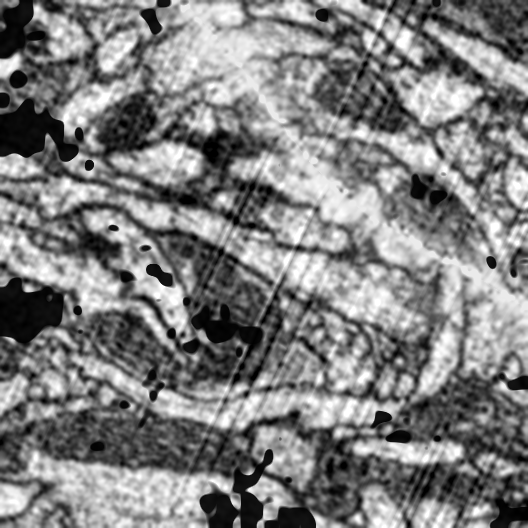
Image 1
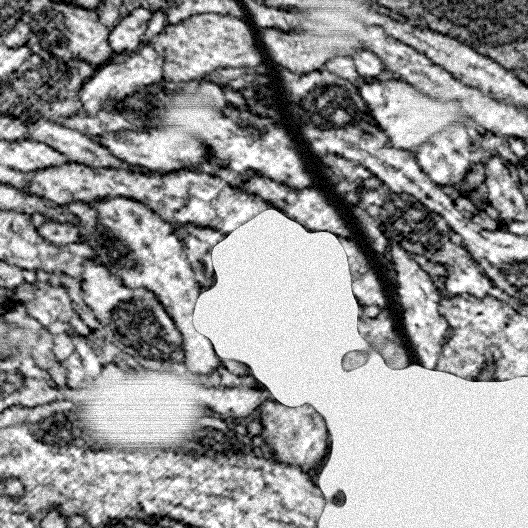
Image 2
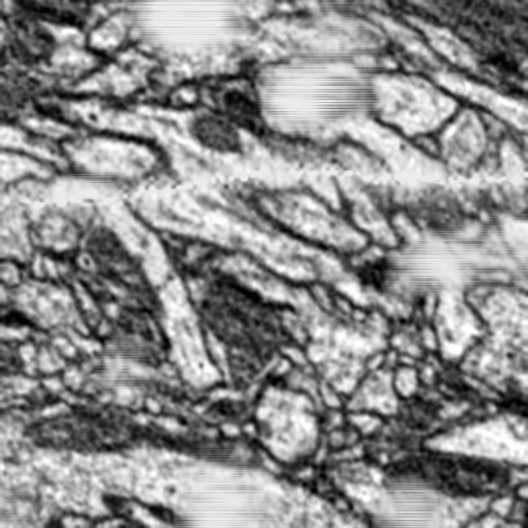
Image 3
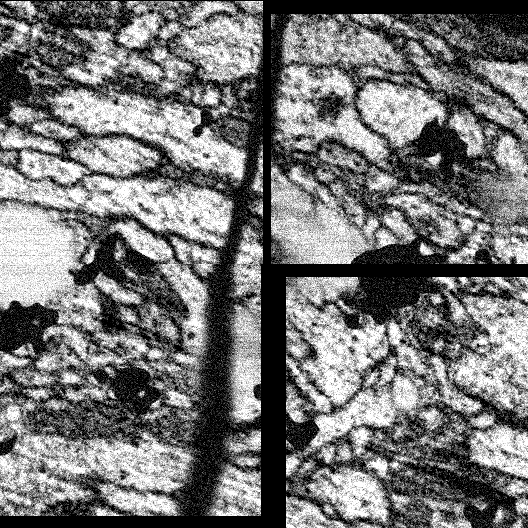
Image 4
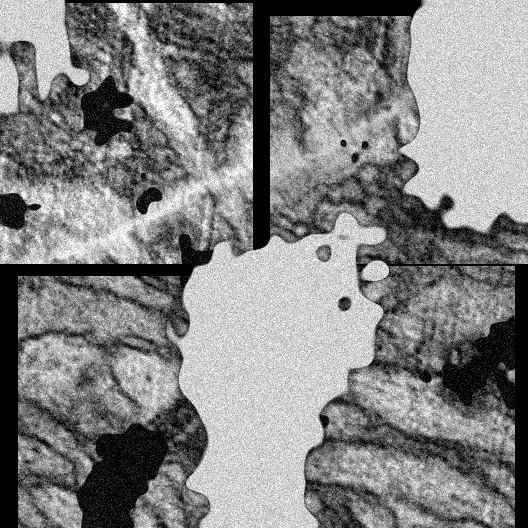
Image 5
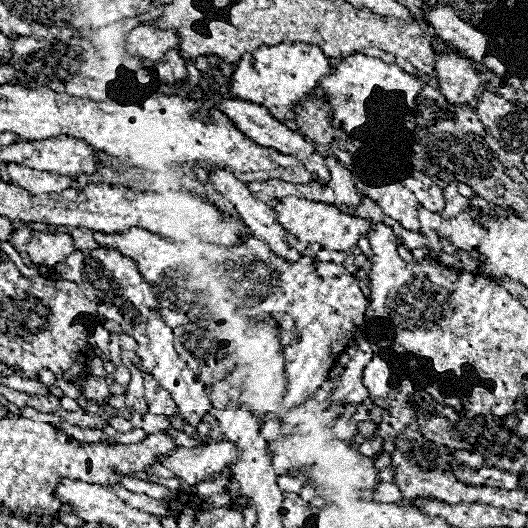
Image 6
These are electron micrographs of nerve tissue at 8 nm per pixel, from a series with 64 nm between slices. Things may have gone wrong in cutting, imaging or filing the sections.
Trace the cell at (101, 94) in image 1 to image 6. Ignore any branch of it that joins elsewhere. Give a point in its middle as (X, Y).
(151, 46)

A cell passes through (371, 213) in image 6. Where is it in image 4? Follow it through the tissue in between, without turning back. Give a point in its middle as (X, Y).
(357, 213)

